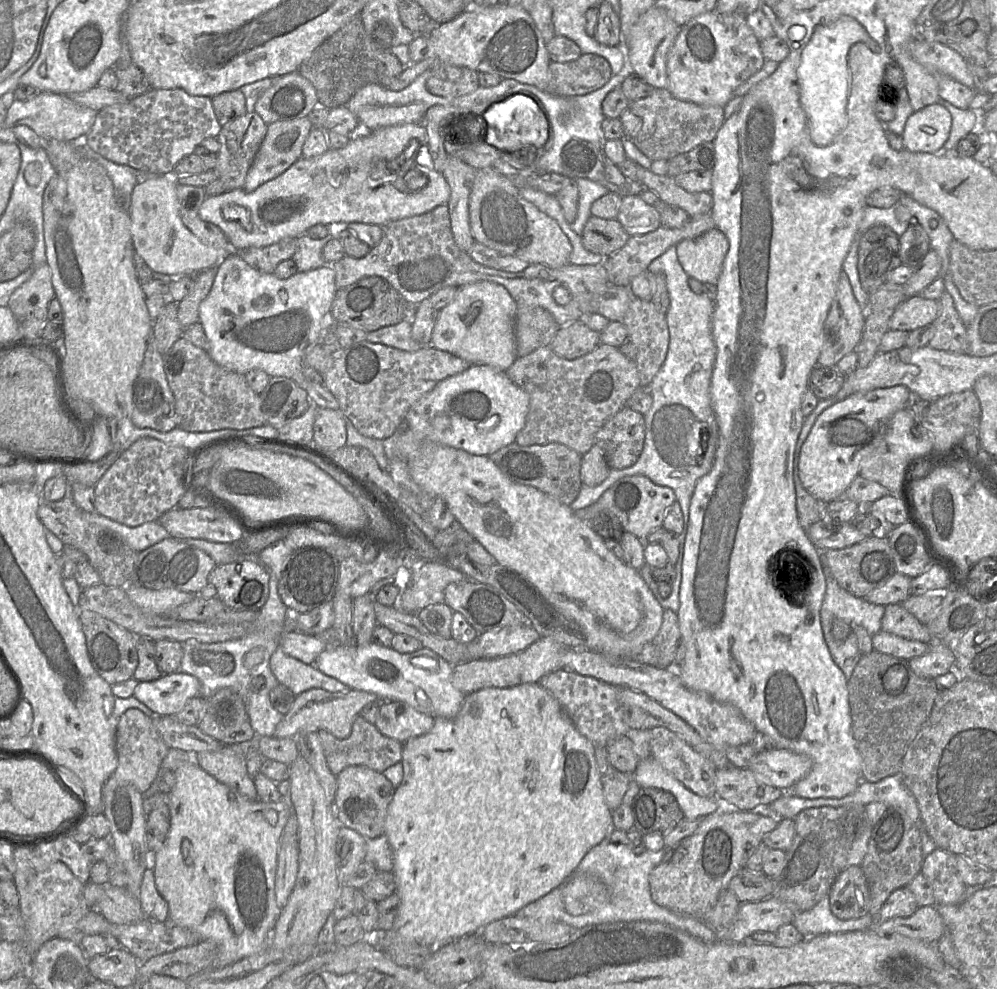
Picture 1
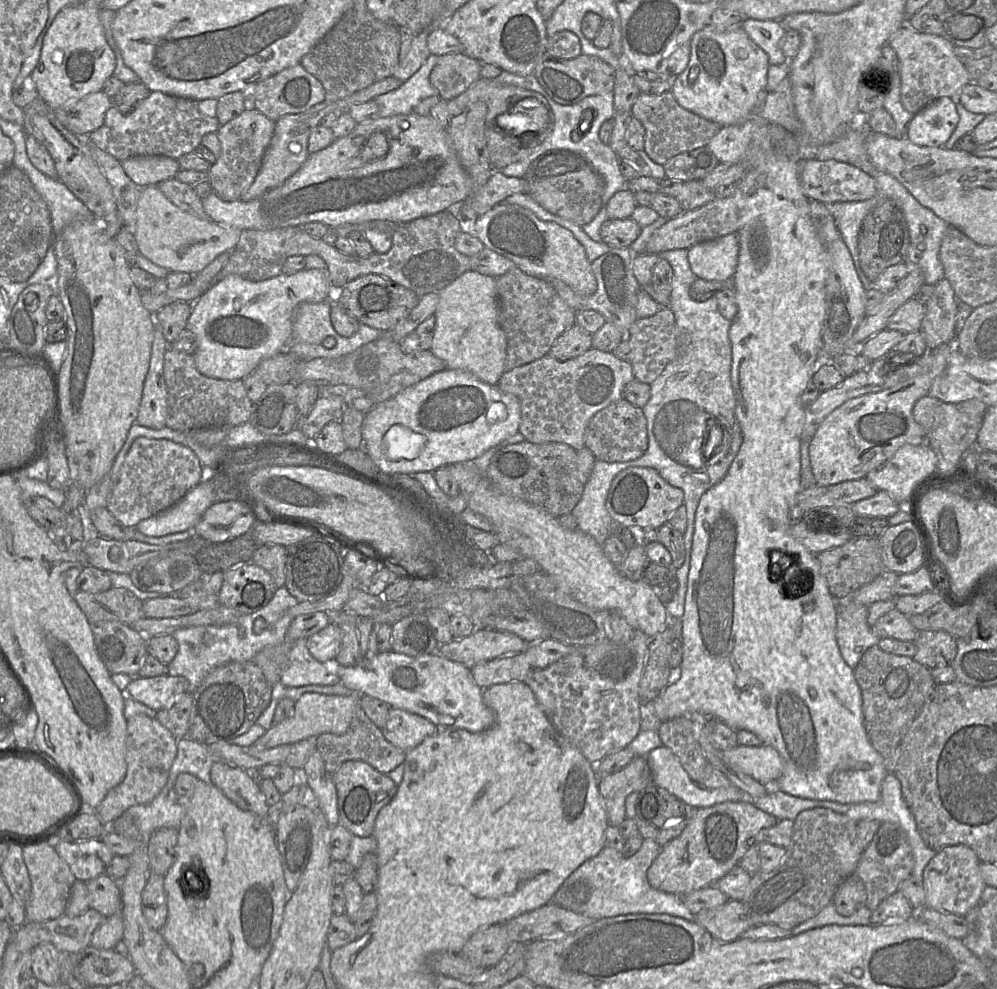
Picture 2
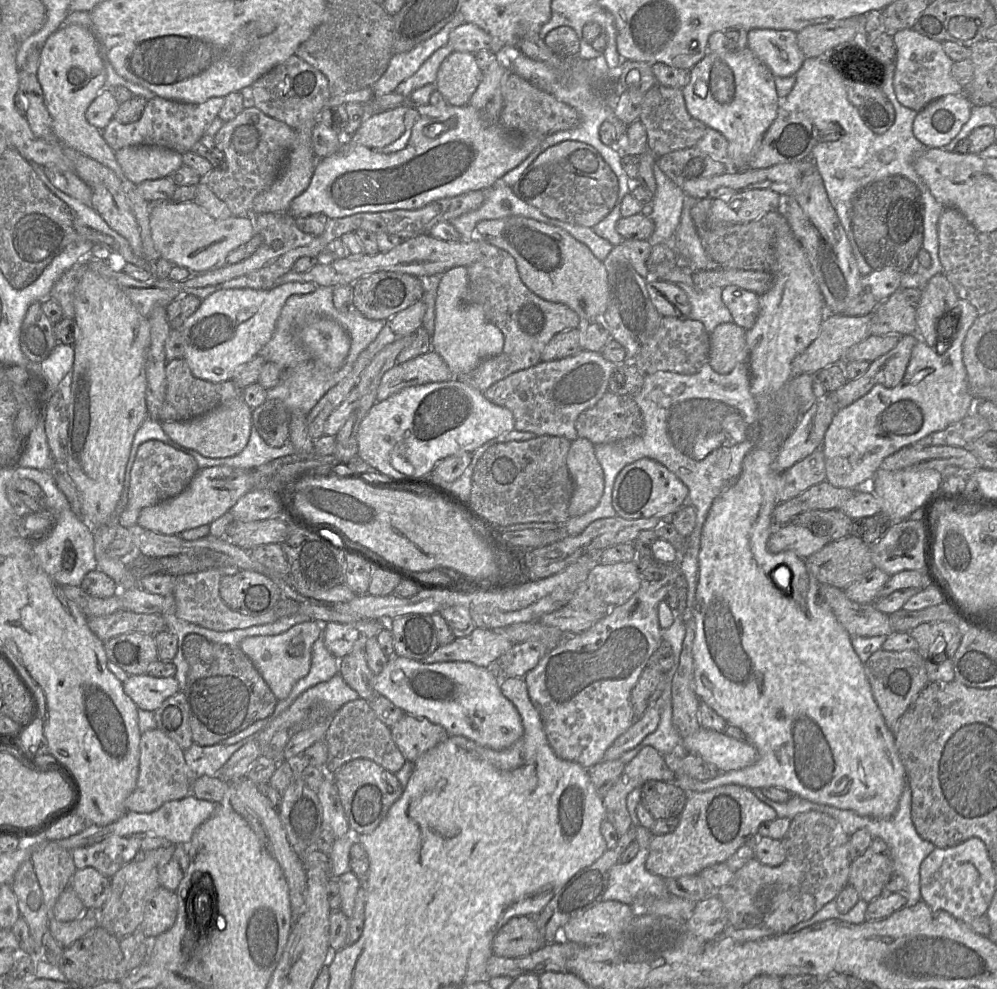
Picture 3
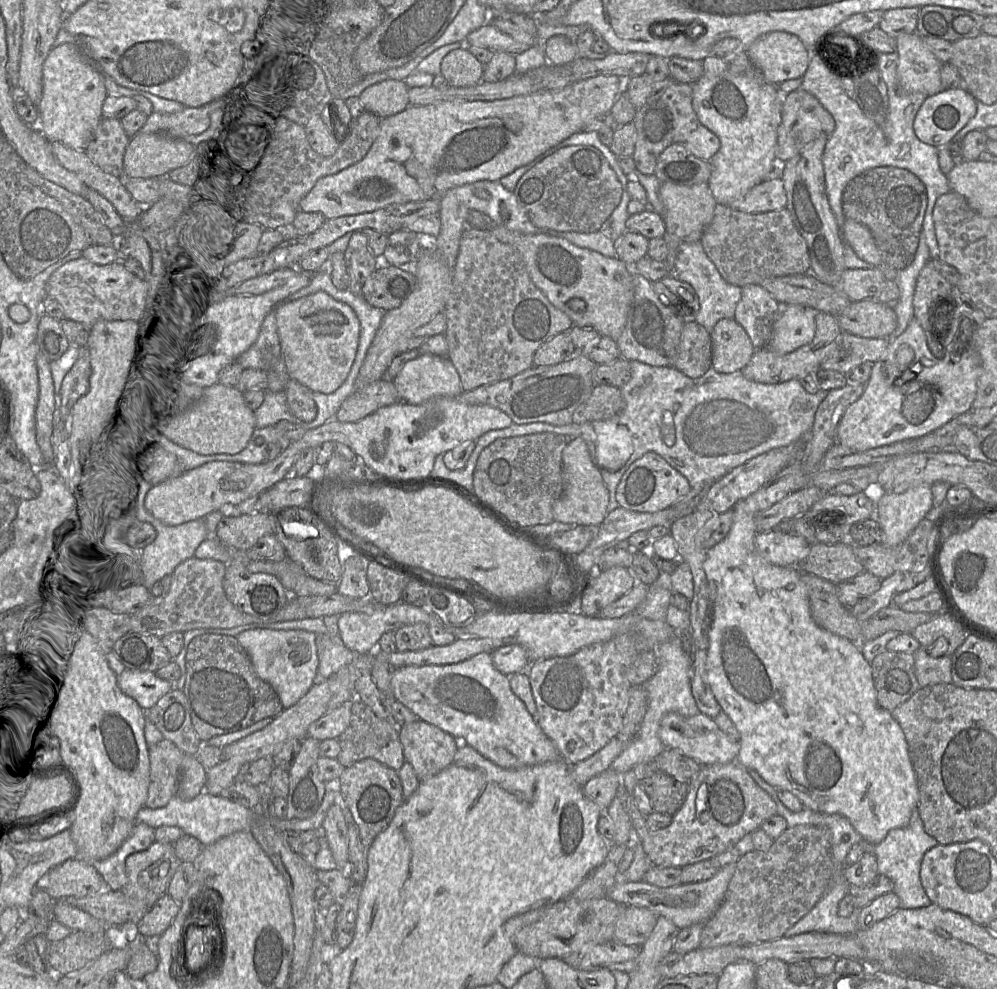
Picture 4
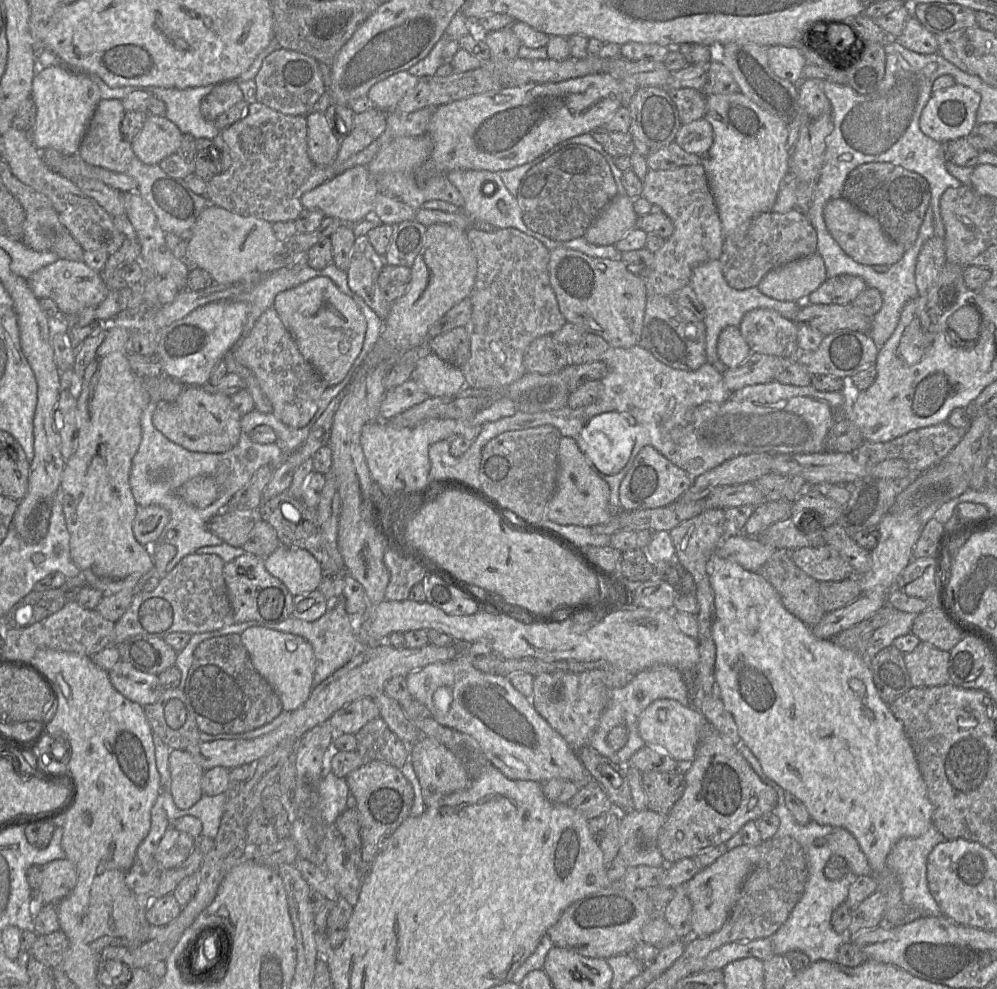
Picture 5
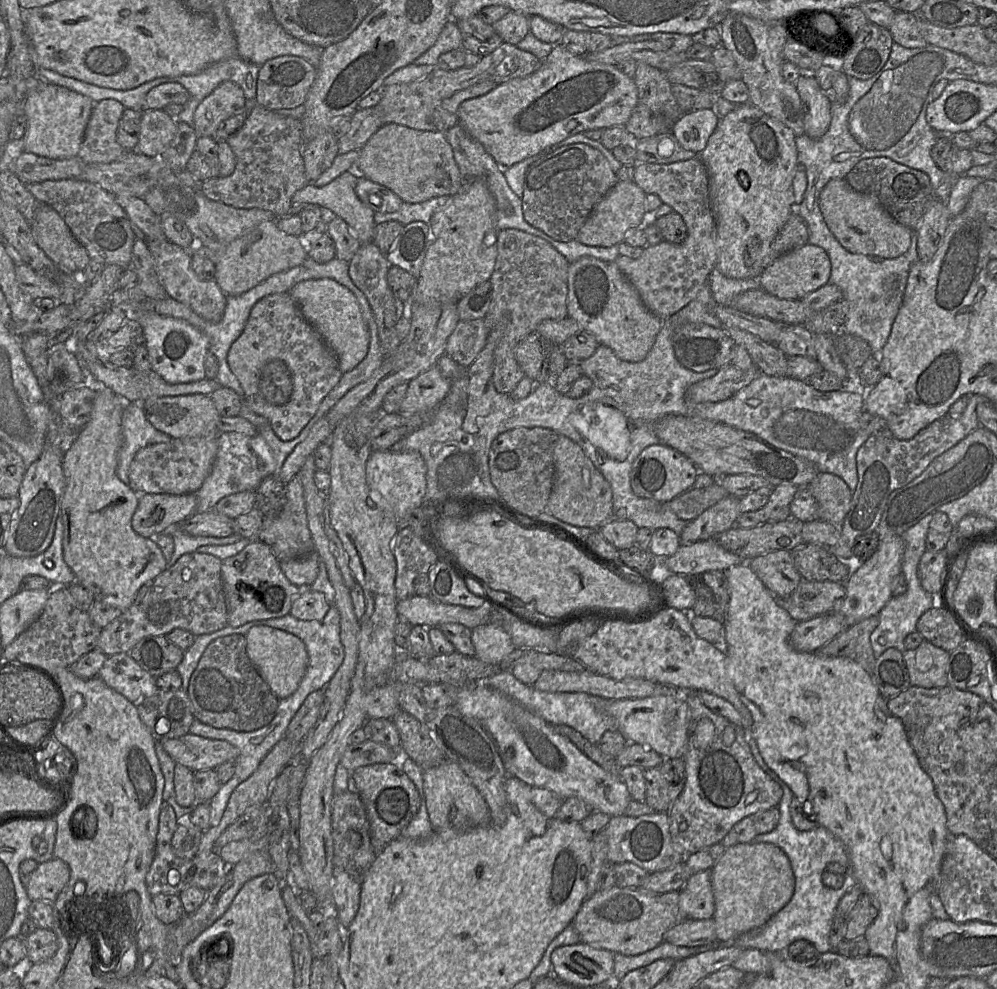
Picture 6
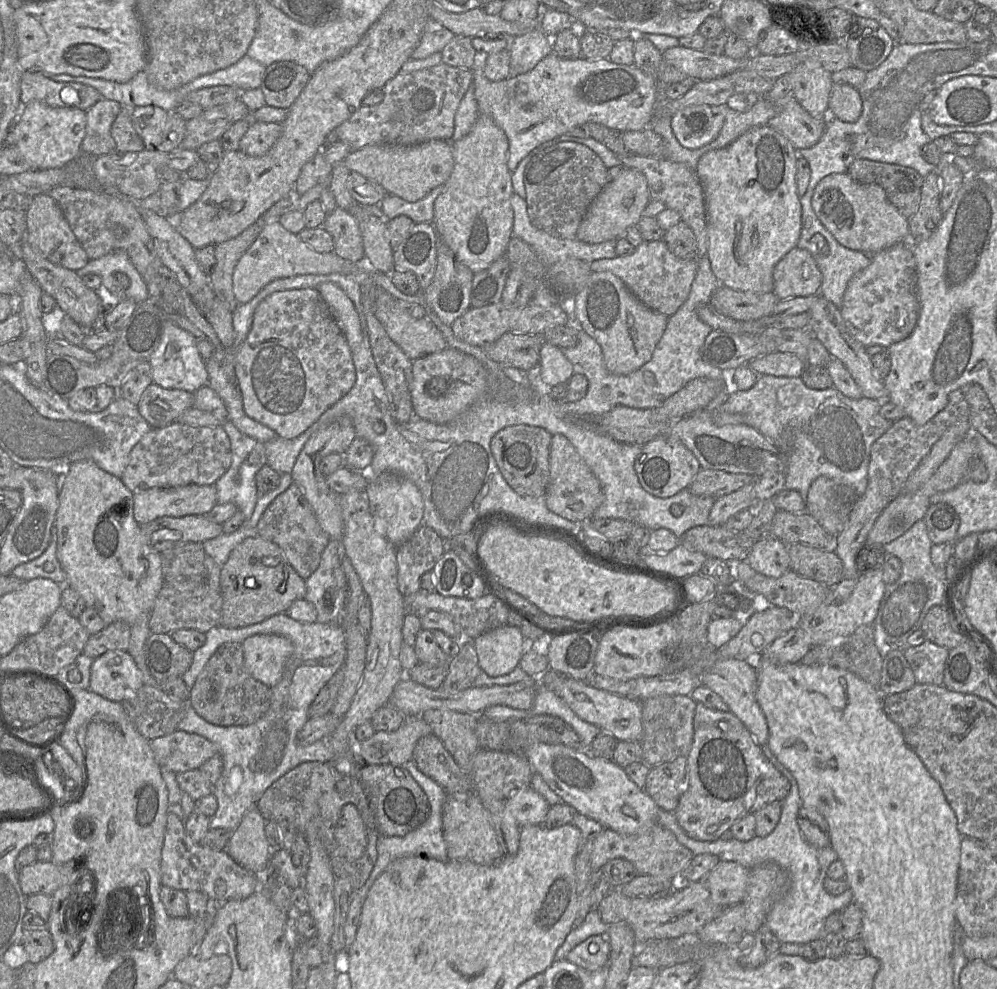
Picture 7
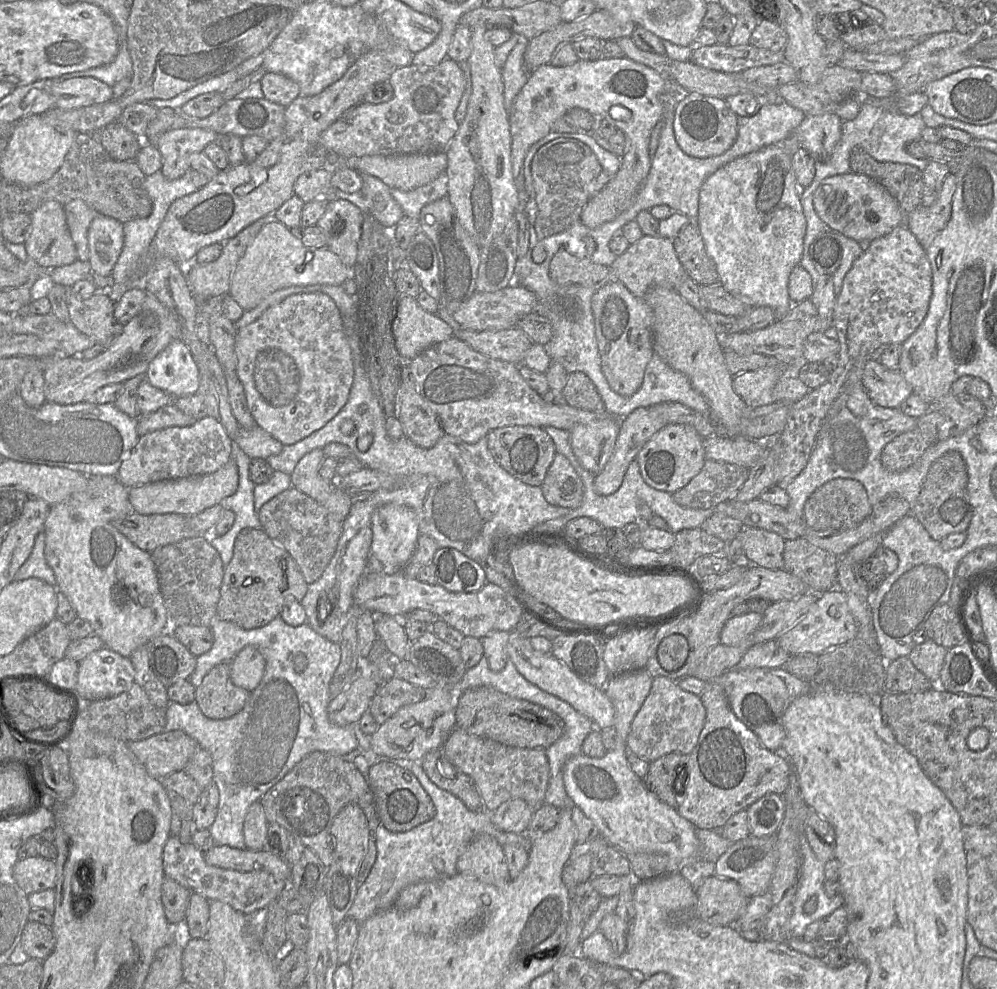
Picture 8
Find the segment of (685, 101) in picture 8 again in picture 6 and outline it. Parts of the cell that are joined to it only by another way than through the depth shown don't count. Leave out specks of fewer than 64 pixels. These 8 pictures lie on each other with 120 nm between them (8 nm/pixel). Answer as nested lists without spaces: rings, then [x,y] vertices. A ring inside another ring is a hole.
[[[712,109],[683,113],[670,132],[686,150],[699,155],[719,123],[719,116]]]

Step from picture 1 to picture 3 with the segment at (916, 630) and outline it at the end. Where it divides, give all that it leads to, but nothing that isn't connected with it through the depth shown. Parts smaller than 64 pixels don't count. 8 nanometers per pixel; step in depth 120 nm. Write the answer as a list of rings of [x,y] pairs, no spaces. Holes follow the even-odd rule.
[[[820,585],[819,594],[823,600],[830,606],[834,615],[844,629],[851,637],[873,637],[886,635],[889,636],[893,632],[890,624],[889,615],[879,611],[874,603],[860,604],[850,600],[845,593],[845,590],[839,589],[831,585]]]

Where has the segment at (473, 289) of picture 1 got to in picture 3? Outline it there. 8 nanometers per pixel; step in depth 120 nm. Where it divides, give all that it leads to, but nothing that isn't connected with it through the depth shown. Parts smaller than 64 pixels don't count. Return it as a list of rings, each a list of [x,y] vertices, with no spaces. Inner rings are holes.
[[[462,266],[444,272],[437,284],[432,349],[443,358],[456,379],[474,370],[484,359],[500,355],[504,348],[503,333],[486,318],[483,308],[464,302],[467,288],[468,272]]]

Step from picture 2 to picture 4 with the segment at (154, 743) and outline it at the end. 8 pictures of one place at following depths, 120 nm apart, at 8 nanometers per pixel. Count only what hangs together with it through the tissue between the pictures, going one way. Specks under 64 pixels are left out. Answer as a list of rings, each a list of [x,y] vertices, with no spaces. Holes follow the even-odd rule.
[[[165,738],[154,745],[148,746],[148,753],[150,773],[145,807],[156,809],[164,807],[170,799],[176,795],[179,780],[179,768],[185,754]]]

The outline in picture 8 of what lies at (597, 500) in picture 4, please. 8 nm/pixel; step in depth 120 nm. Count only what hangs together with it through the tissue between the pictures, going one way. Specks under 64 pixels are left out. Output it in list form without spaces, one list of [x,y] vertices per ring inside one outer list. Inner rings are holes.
[[[556,453],[541,489],[546,501],[554,506],[574,510],[583,502],[583,482],[570,461],[560,453]]]

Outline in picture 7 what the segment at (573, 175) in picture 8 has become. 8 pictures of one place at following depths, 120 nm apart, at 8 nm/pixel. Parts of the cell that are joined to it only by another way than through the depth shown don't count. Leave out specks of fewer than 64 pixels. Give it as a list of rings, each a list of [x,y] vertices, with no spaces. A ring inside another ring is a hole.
[[[548,141],[548,142],[545,142],[539,145],[538,147],[535,148],[535,150],[528,157],[526,156],[525,158],[522,159],[520,167],[523,167],[524,164],[526,163],[527,163],[527,166],[524,171],[524,185],[525,185],[525,191],[526,191],[525,200],[527,203],[528,216],[529,216],[529,219],[532,225],[535,228],[555,238],[562,238],[562,239],[576,238],[577,229],[583,217],[585,216],[587,209],[589,208],[592,201],[597,197],[597,195],[606,186],[606,176],[607,176],[608,168],[604,165],[600,157],[587,146],[576,143],[576,142],[563,142],[563,141],[561,142]]]

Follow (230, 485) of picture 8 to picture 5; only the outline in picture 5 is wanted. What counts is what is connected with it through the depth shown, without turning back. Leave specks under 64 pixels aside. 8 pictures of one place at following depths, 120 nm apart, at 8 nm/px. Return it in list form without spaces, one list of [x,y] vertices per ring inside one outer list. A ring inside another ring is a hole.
[[[158,505],[138,507],[133,522],[133,534],[141,544],[154,544],[170,518],[168,510]]]

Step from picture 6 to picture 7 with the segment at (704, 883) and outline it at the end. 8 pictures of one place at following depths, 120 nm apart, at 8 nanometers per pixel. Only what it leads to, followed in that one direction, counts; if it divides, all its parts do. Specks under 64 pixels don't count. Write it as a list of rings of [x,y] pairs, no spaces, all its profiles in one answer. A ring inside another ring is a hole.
[[[720,861],[703,882],[712,901],[722,908],[729,908],[743,901],[749,879],[749,869],[732,861]]]

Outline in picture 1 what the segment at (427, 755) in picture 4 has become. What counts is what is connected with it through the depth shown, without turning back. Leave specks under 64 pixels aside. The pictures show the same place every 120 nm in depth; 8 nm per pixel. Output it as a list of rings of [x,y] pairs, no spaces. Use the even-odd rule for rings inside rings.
[[[382,702],[375,727],[400,743],[429,732],[434,718],[403,702]]]

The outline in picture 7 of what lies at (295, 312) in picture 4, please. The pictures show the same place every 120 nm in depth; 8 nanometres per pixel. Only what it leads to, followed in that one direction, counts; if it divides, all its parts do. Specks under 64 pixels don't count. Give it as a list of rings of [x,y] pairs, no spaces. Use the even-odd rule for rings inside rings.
[[[324,282],[316,289],[329,307],[352,352],[363,339],[360,318],[353,302],[335,283]]]

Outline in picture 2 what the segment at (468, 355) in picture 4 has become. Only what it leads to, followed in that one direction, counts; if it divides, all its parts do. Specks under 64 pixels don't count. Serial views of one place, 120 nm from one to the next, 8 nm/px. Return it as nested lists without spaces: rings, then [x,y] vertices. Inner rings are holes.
[[[518,267],[494,278],[498,293],[498,320],[507,339],[506,372],[547,355],[555,340],[575,324],[577,313],[559,297],[548,281],[529,276]]]

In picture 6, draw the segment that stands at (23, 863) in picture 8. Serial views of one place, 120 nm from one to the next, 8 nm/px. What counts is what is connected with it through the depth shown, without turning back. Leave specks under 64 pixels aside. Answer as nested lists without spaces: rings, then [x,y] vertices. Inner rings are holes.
[[[52,858],[51,860],[38,863],[37,868],[26,876],[26,892],[31,901],[44,901],[53,903],[59,893],[68,884],[70,879],[70,868],[69,866],[58,858]]]

